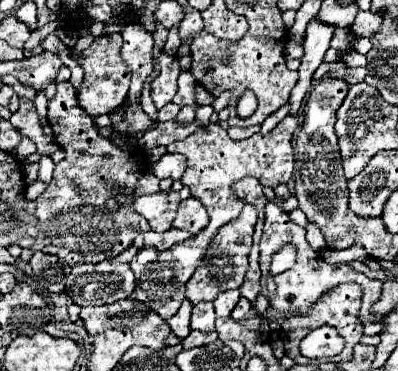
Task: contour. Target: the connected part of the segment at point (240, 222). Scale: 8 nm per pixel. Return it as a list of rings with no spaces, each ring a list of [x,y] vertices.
[[[244,205],[242,213],[236,219],[232,219],[230,223],[218,229],[218,235],[210,241],[204,263],[194,271],[194,275],[186,283],[188,301],[192,301],[194,305],[200,301],[214,301],[218,293],[228,289],[238,289],[242,285],[244,273],[248,269],[248,251],[252,247],[252,233],[254,233],[256,219],[258,219],[256,207]]]

